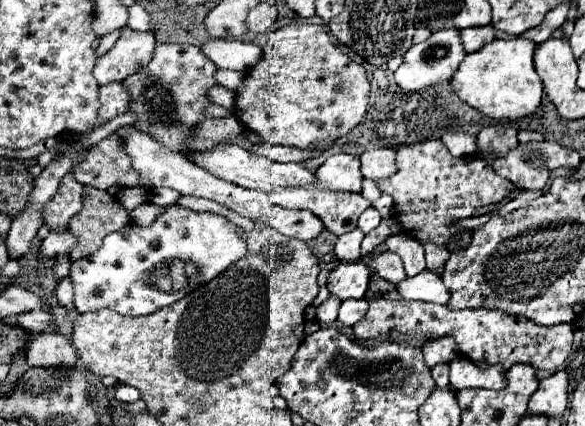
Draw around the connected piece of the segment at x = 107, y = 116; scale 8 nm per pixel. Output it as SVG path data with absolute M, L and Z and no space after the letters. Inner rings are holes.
M109 83L109 85L103 85L99 89L99 117L97 117L97 125L91 129L99 129L103 127L105 123L109 123L111 119L115 119L117 115L125 113L127 111L127 105L129 105L129 93L125 91L125 87L121 83Z

